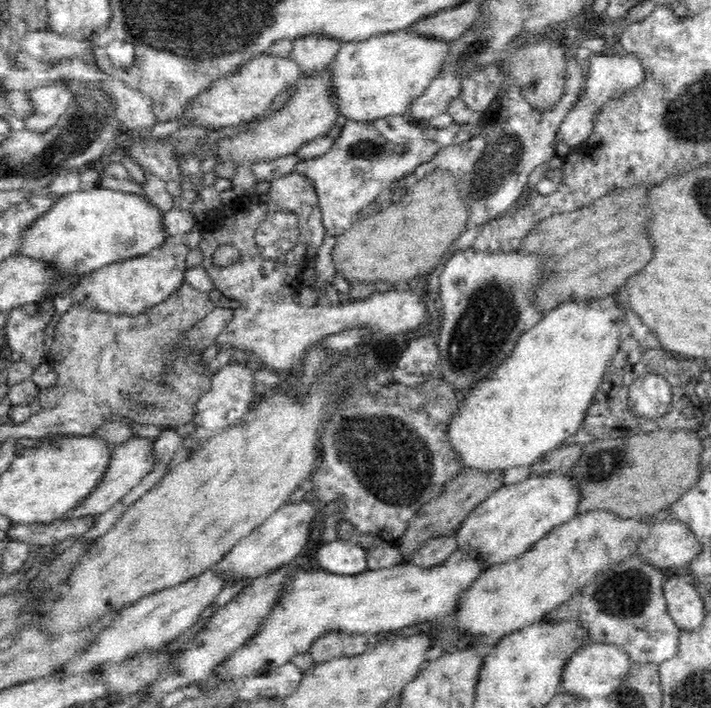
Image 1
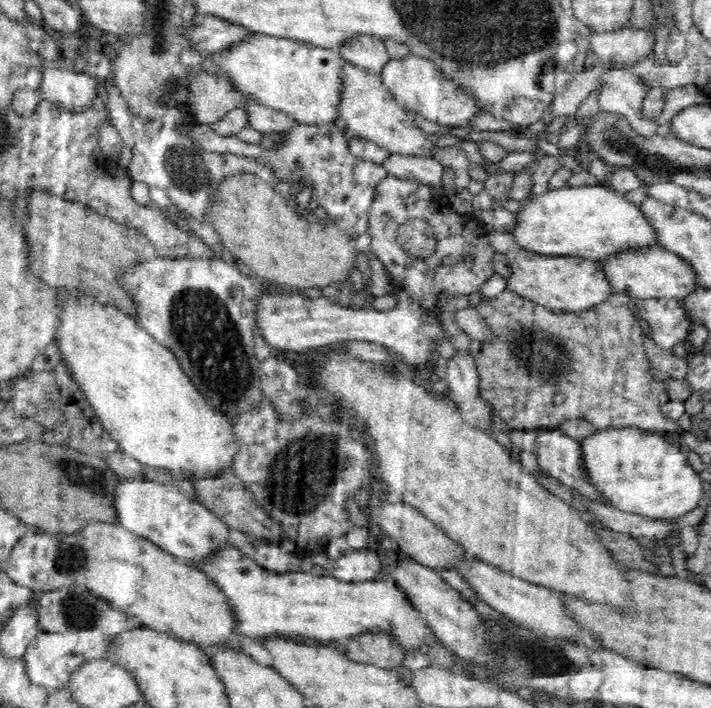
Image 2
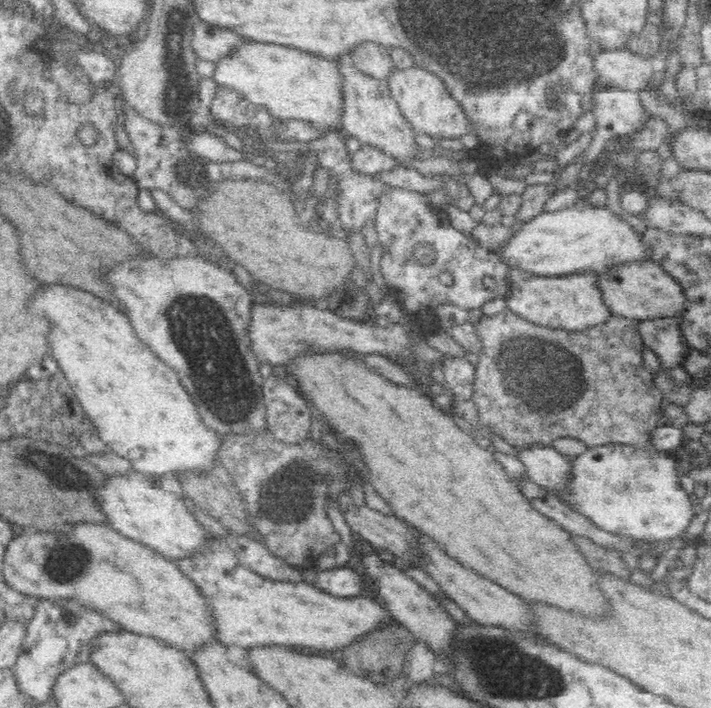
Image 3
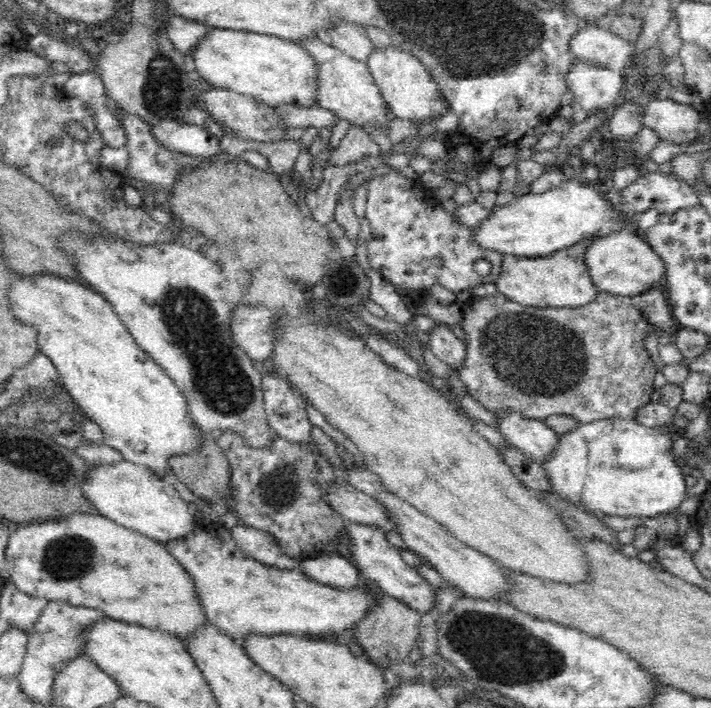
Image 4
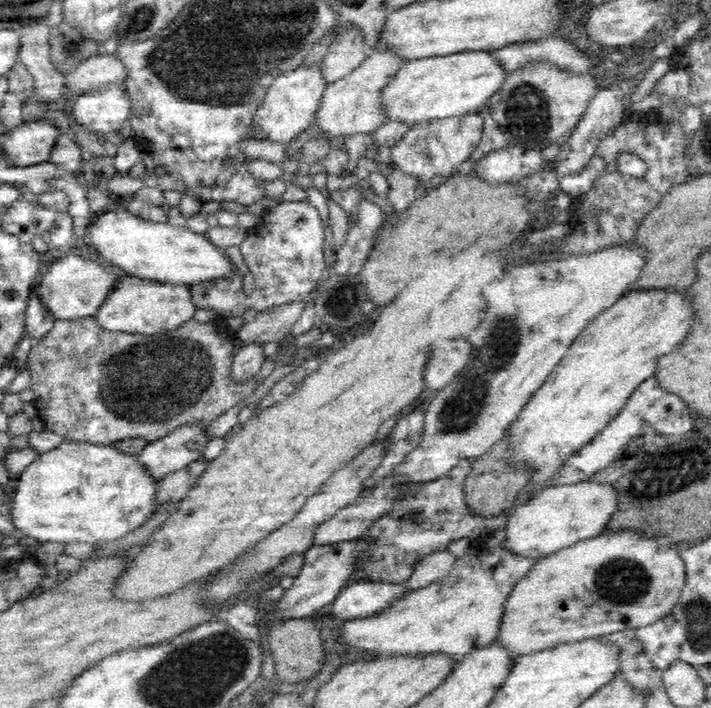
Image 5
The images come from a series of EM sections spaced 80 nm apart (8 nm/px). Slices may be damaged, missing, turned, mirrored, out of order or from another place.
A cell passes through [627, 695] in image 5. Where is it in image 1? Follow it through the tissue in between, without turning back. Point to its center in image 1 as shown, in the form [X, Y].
[594, 670]

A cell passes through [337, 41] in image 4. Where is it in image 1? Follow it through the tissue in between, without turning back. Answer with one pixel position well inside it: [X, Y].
[314, 53]

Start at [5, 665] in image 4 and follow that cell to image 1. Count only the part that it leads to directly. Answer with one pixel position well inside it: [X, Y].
[684, 607]

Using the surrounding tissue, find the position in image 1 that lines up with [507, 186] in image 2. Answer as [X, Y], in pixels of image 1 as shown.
[184, 184]

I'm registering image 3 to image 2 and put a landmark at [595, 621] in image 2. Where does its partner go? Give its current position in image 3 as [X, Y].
[589, 642]

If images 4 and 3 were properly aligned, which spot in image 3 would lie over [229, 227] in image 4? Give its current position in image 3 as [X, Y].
[237, 236]

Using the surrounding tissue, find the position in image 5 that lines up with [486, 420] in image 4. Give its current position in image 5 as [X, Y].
[200, 446]

